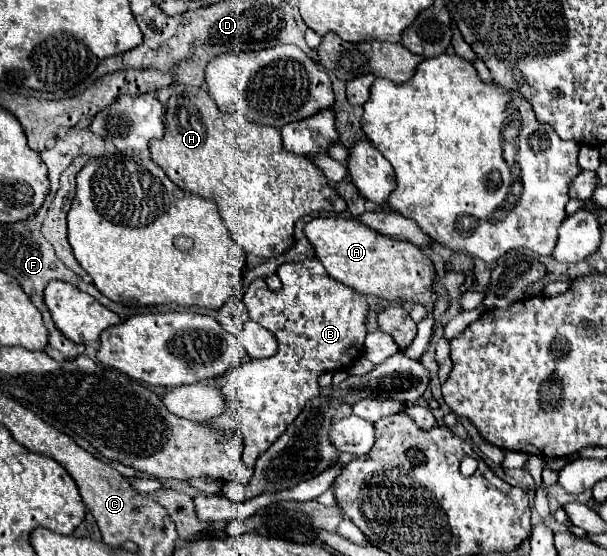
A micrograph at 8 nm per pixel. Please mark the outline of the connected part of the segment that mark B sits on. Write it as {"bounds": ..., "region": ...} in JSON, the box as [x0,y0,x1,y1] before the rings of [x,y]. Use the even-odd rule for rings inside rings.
{"bounds":[204,264,368,466],"region":[[[282,264],[278,268],[282,288],[270,292],[262,278],[254,280],[246,290],[246,308],[250,318],[270,328],[278,340],[278,354],[266,360],[248,360],[224,376],[204,380],[218,386],[228,400],[228,412],[206,422],[222,428],[224,434],[242,434],[244,460],[254,466],[258,456],[266,452],[298,418],[306,402],[318,396],[318,376],[328,370],[348,368],[354,360],[352,352],[364,356],[368,302],[364,294],[344,288],[344,284],[310,274],[302,264]]]}

